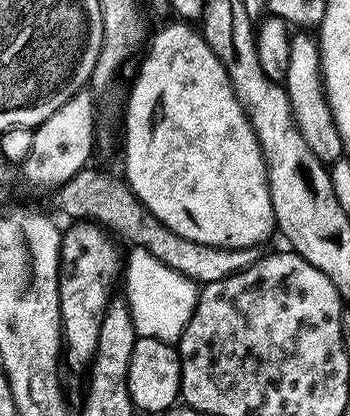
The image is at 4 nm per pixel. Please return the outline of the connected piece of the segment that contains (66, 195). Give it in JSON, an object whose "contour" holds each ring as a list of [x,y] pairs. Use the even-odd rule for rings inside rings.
{"contour":[[[93,168],[79,171],[71,180],[60,185],[56,192],[57,204],[67,215],[73,218],[95,218],[129,240],[130,245],[143,247],[163,264],[201,284],[220,281],[221,278],[247,269],[263,256],[258,245],[247,248],[219,248],[180,238],[150,213],[146,213],[143,205],[122,181],[103,178],[102,174],[93,171]]]}

